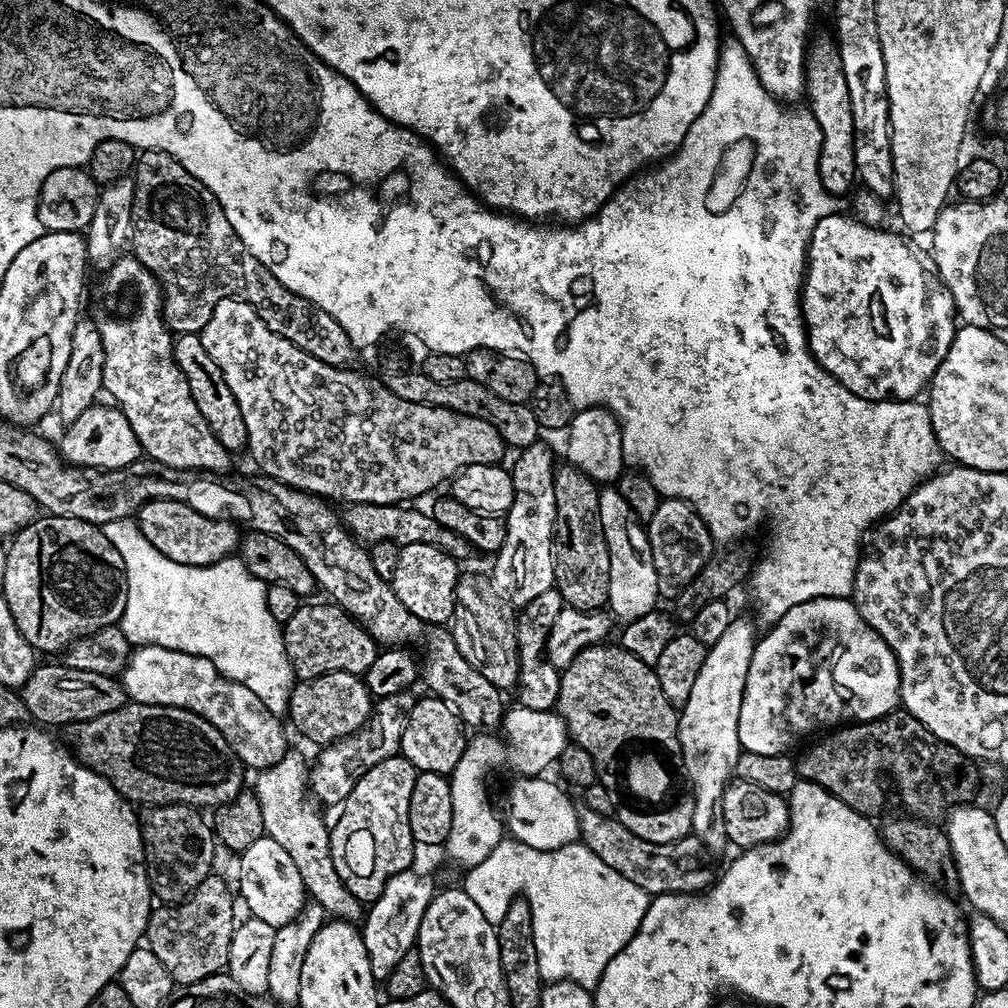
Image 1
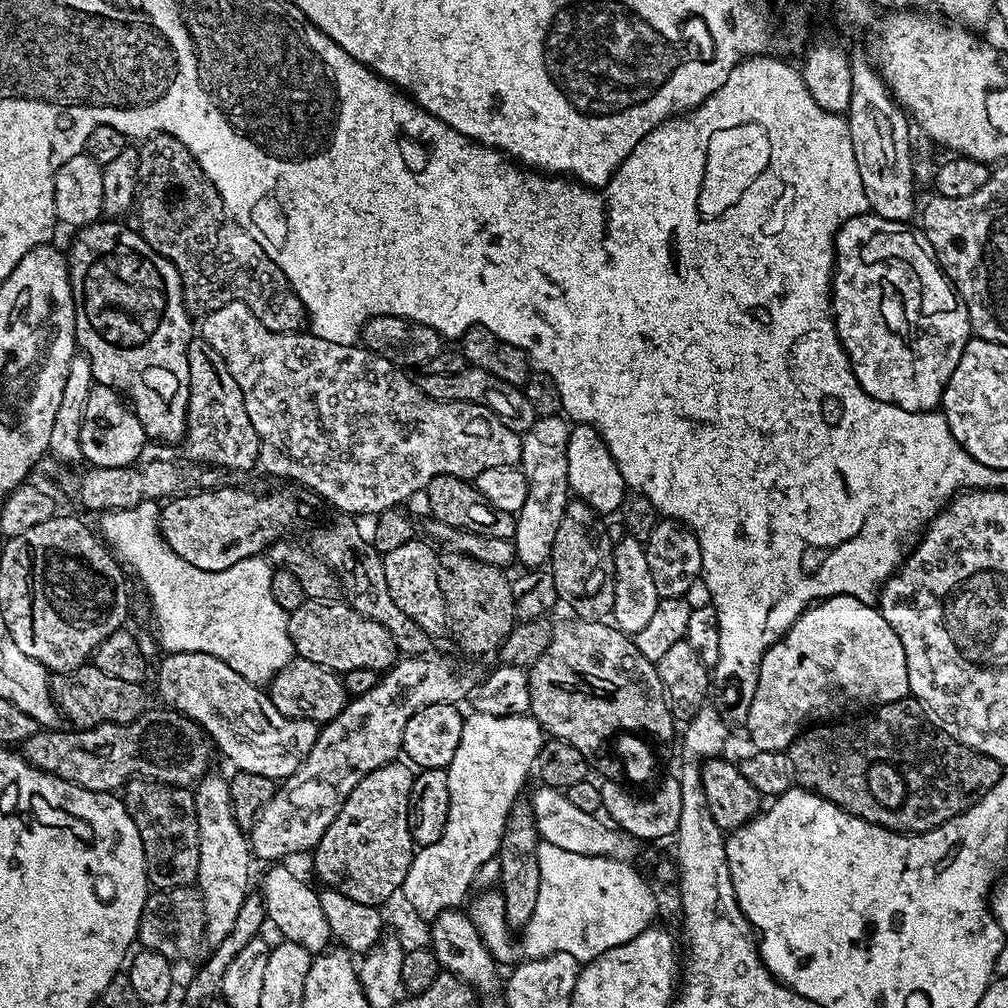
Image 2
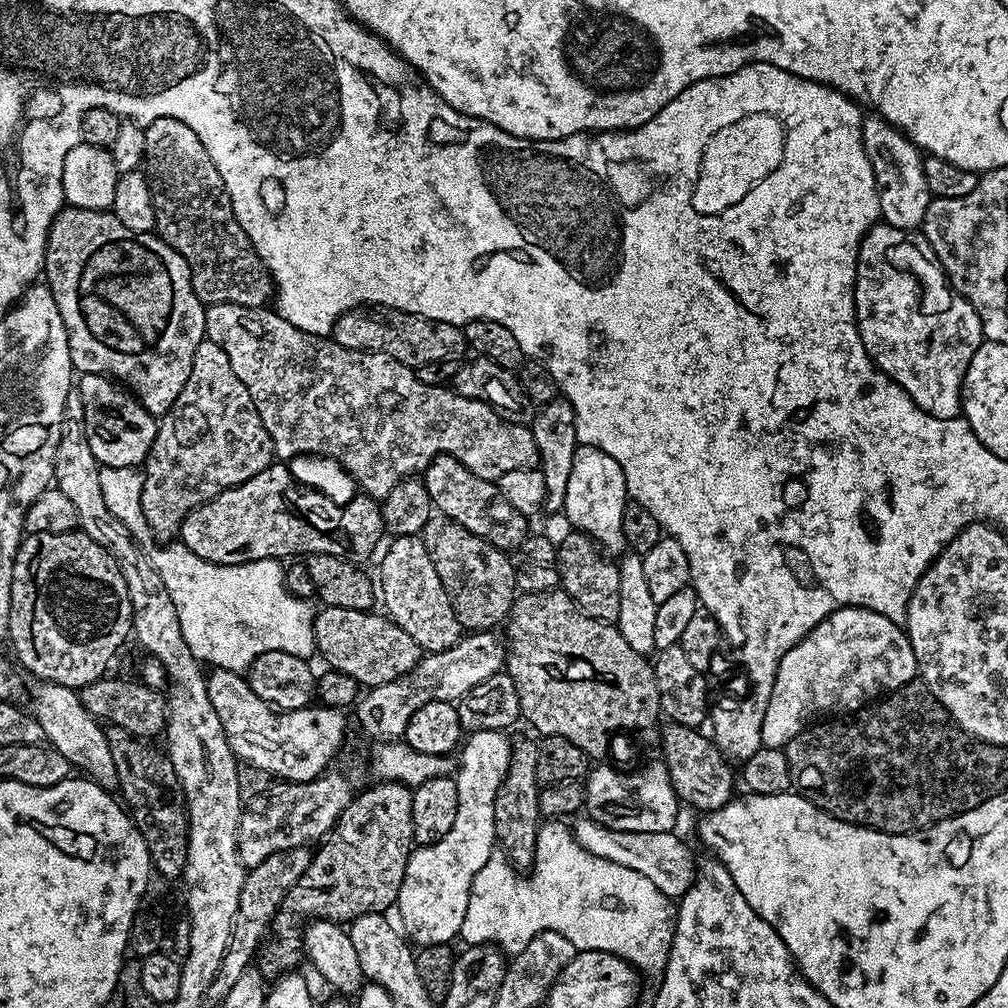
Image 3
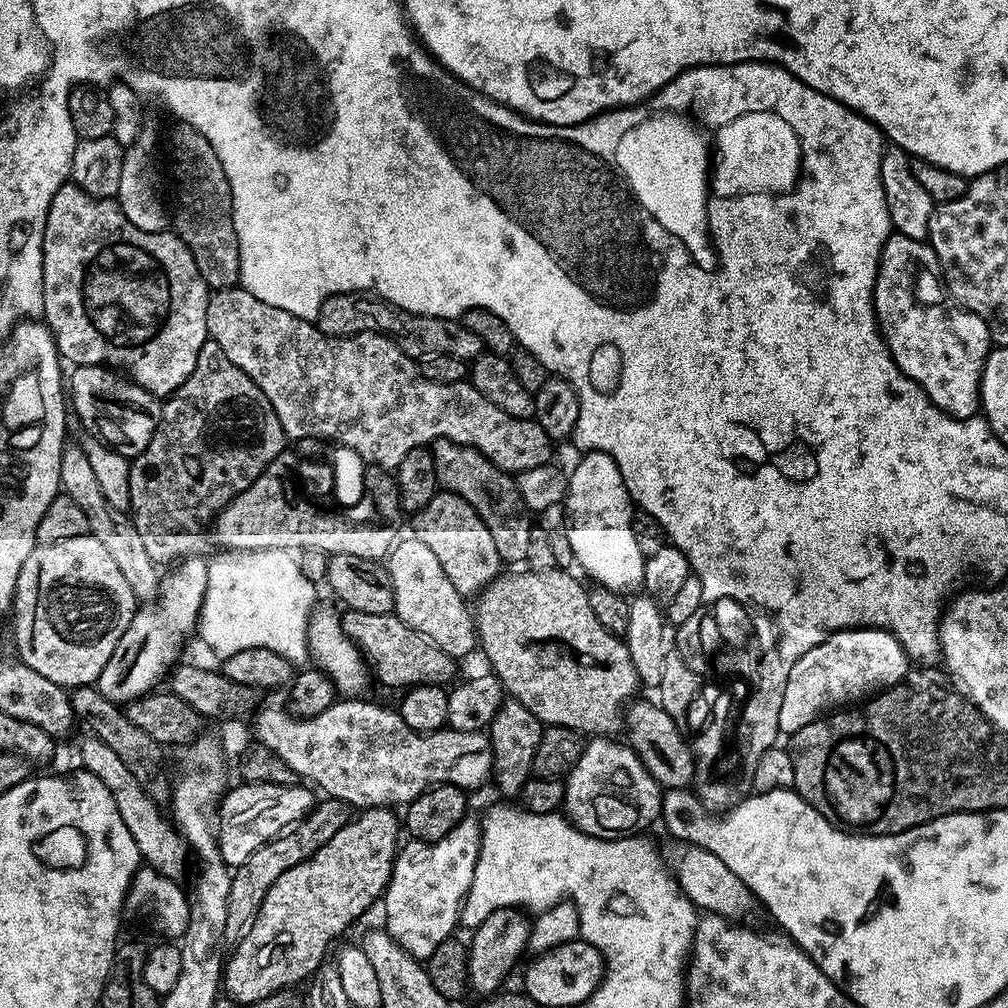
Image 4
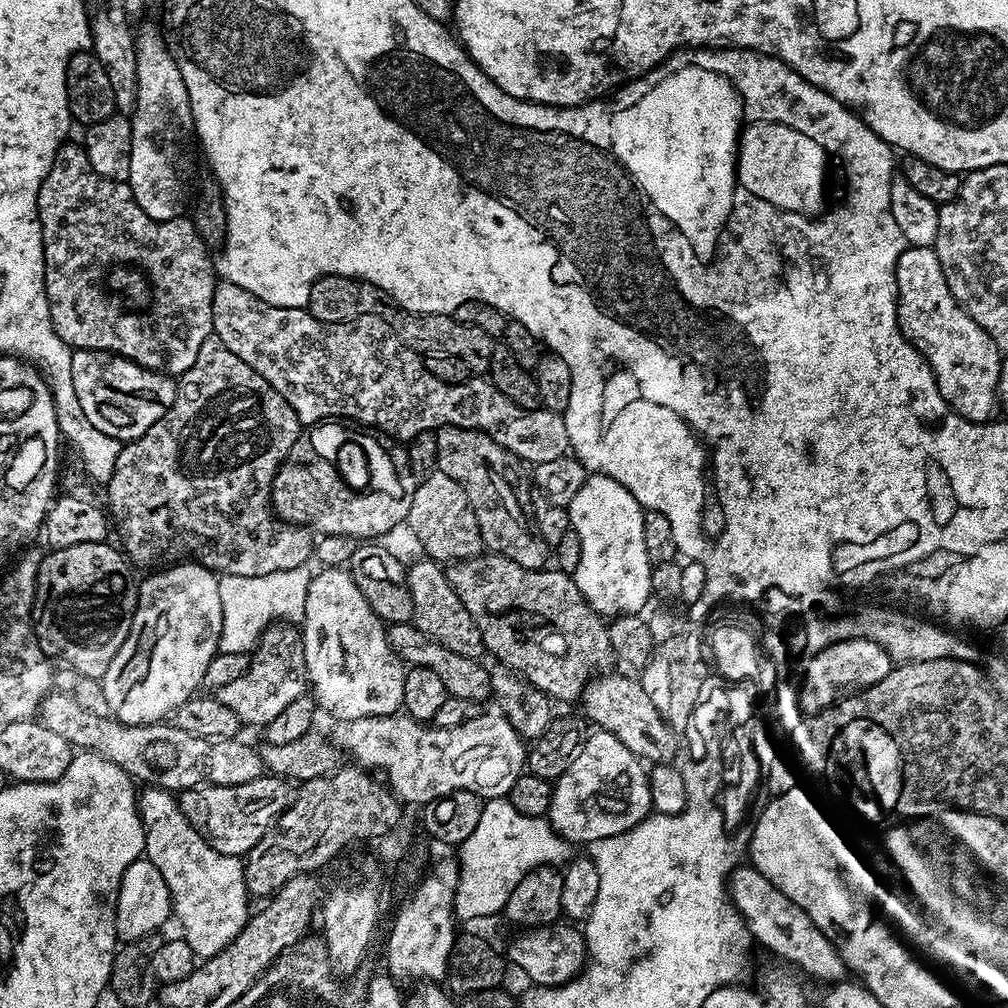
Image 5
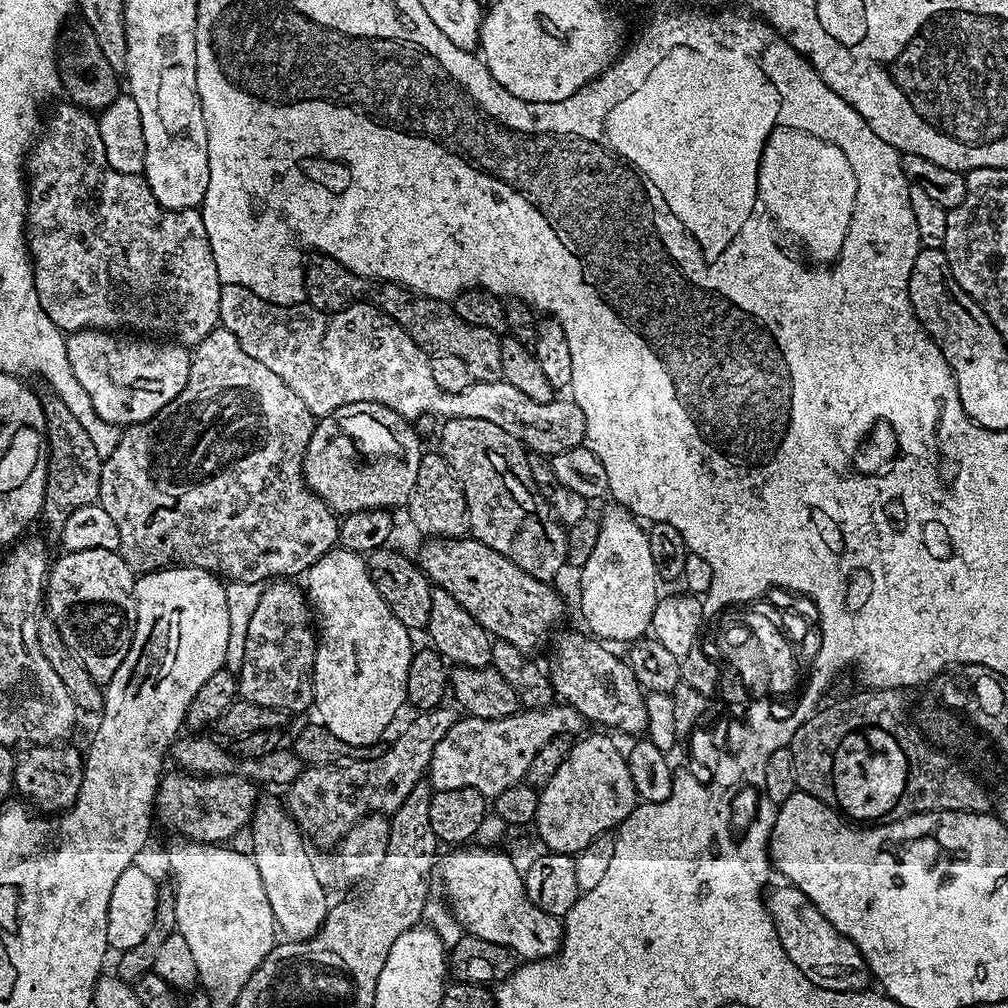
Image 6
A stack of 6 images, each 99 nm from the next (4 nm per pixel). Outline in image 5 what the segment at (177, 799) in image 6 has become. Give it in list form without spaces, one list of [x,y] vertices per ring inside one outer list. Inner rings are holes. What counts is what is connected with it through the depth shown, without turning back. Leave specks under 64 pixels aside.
[[[263,774],[241,785],[205,784],[179,793],[180,809],[198,834],[214,850],[231,856],[247,857],[248,851],[276,827],[276,821],[290,803],[287,779]]]

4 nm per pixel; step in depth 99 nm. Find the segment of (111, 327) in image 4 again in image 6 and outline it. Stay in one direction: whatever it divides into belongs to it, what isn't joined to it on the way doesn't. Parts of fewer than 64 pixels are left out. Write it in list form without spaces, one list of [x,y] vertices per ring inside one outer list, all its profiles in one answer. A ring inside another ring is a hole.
[[[63,102],[52,112],[52,117],[47,117],[46,127],[39,133],[38,139],[33,143],[26,157],[26,187],[28,189],[28,219],[24,226],[24,235],[28,246],[28,255],[32,262],[32,277],[34,278],[34,286],[38,290],[38,302],[42,306],[42,310],[46,310],[46,318],[50,318],[50,322],[54,322],[54,326],[58,326],[61,332],[71,334],[74,332],[82,332],[85,330],[103,330],[106,332],[116,332],[117,330],[127,330],[132,334],[147,334],[152,338],[167,338],[169,341],[185,346],[195,346],[199,344],[202,338],[206,338],[206,334],[210,334],[220,324],[220,289],[222,287],[218,278],[218,266],[214,266],[214,254],[210,250],[210,238],[206,234],[206,226],[204,220],[200,217],[199,211],[194,208],[184,208],[181,212],[175,212],[169,208],[163,208],[161,204],[154,198],[154,194],[150,190],[150,186],[144,180],[143,175],[135,176],[134,174],[118,174],[118,170],[114,170],[108,165],[106,160],[106,146],[102,146],[102,134],[100,133],[99,119],[88,109],[80,107],[79,104],[71,102]]]

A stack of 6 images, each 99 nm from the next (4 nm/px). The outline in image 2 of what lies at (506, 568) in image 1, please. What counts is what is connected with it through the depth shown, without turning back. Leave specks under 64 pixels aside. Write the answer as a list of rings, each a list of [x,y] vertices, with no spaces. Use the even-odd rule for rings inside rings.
[[[557,414],[537,417],[531,430],[521,437],[522,454],[518,466],[527,478],[528,495],[522,510],[516,514],[513,542],[517,561],[523,563],[523,567],[538,568],[549,559],[556,532],[570,501],[569,459],[566,458],[569,434],[567,419]]]

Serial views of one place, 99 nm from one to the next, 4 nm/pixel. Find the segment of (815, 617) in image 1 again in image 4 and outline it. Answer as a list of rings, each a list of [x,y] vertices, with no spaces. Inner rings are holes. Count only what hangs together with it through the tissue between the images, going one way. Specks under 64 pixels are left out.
[[[861,626],[831,633],[821,644],[806,650],[806,654],[802,654],[802,658],[798,658],[790,668],[790,678],[786,678],[786,694],[782,694],[781,713],[778,714],[781,733],[791,738],[798,730],[802,730],[802,726],[810,726],[810,722],[819,720],[821,716],[833,710],[855,705],[873,694],[883,692],[885,688],[892,688],[899,680],[904,679],[908,671],[910,657],[904,645],[886,628]]]

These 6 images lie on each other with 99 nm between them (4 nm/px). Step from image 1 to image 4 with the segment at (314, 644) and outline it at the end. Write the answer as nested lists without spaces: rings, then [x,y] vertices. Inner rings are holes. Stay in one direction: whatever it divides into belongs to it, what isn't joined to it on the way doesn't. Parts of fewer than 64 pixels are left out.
[[[349,611],[343,617],[344,631],[356,641],[365,657],[370,661],[371,671],[388,688],[407,690],[417,684],[444,682],[456,672],[457,661],[448,656],[430,638],[418,634],[395,614],[362,614]]]

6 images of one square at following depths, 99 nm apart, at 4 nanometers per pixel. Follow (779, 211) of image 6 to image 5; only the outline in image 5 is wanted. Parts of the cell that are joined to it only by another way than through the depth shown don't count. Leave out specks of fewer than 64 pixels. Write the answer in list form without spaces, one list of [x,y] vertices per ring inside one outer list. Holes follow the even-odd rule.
[[[736,120],[736,144],[732,144],[732,194],[736,194],[736,190],[752,190],[762,200],[786,211],[801,212],[809,216],[819,215],[826,206],[824,200],[828,166],[842,168],[848,160],[844,160],[844,152],[836,152],[836,148],[820,144],[816,136],[808,136],[804,128],[774,122],[776,120],[756,120],[756,124],[748,124],[746,120]]]

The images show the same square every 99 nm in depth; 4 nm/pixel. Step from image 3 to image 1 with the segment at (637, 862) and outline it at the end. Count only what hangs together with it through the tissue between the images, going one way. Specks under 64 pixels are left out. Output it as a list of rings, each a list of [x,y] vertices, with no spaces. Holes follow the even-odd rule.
[[[520,778],[512,788],[512,797],[508,800],[508,820],[506,816],[506,828],[511,839],[522,842],[534,850],[549,852],[558,850],[567,844],[575,844],[580,840],[580,813],[577,805],[572,805],[572,800],[556,784],[544,780],[548,778]]]

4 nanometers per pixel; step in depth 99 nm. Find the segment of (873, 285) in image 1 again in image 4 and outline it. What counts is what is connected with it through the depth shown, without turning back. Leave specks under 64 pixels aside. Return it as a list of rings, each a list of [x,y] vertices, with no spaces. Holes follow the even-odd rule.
[[[899,234],[888,237],[880,263],[876,266],[876,285],[873,288],[878,331],[894,363],[918,385],[928,400],[956,420],[969,420],[981,411],[980,379],[984,360],[990,351],[990,337],[986,322],[947,299],[936,300],[936,287],[941,287],[940,264],[931,244],[923,240],[906,238]]]

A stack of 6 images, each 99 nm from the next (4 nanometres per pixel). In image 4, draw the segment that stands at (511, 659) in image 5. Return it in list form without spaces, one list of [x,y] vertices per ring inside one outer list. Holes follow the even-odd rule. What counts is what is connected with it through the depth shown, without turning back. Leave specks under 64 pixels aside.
[[[523,570],[517,576],[501,574],[479,593],[474,604],[478,648],[488,659],[491,671],[511,699],[522,702],[541,724],[572,728],[589,737],[607,737],[622,728],[626,705],[641,687],[630,650],[619,635],[598,622],[590,606],[589,589],[583,588],[568,570],[534,572]]]

